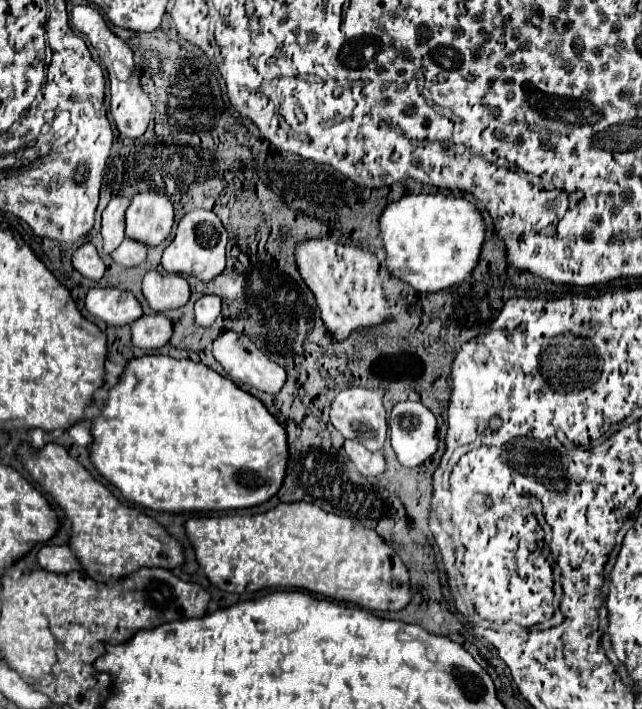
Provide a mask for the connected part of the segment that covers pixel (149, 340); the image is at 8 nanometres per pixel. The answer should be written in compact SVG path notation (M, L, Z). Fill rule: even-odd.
M165 313L143 315L131 325L133 345L139 349L159 349L171 339L173 323Z

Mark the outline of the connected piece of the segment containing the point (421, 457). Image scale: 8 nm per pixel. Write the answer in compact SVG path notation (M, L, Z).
M397 403L389 417L389 435L403 467L417 467L437 451L437 419L423 403Z

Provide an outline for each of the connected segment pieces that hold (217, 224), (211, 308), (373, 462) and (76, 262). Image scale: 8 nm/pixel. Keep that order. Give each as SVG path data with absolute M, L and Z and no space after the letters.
M195 209L195 211L189 211L179 221L173 241L163 251L161 265L169 273L193 275L201 281L211 281L225 269L225 245L227 245L227 231L225 231L221 219L213 211Z
M203 295L195 303L195 321L201 327L211 327L213 321L221 315L221 297L217 295Z
M347 439L345 441L345 453L363 477L381 475L385 471L385 457L381 451L375 451L375 453L367 451L361 443Z
M85 243L73 253L73 267L83 277L93 279L93 281L99 281L103 277L103 271L105 271L105 265L103 265L93 243Z

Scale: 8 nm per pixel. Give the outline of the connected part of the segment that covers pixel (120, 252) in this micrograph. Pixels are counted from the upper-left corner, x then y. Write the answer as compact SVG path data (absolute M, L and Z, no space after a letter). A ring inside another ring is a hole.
M125 237L123 243L111 253L111 257L115 263L119 263L123 267L135 267L147 259L147 245Z

